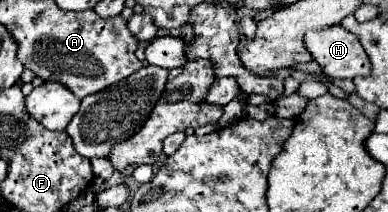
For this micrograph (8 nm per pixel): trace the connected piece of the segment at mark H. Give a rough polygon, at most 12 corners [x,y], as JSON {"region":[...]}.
{"region":[[342,24],[304,42],[328,78],[368,76],[360,38]]}

